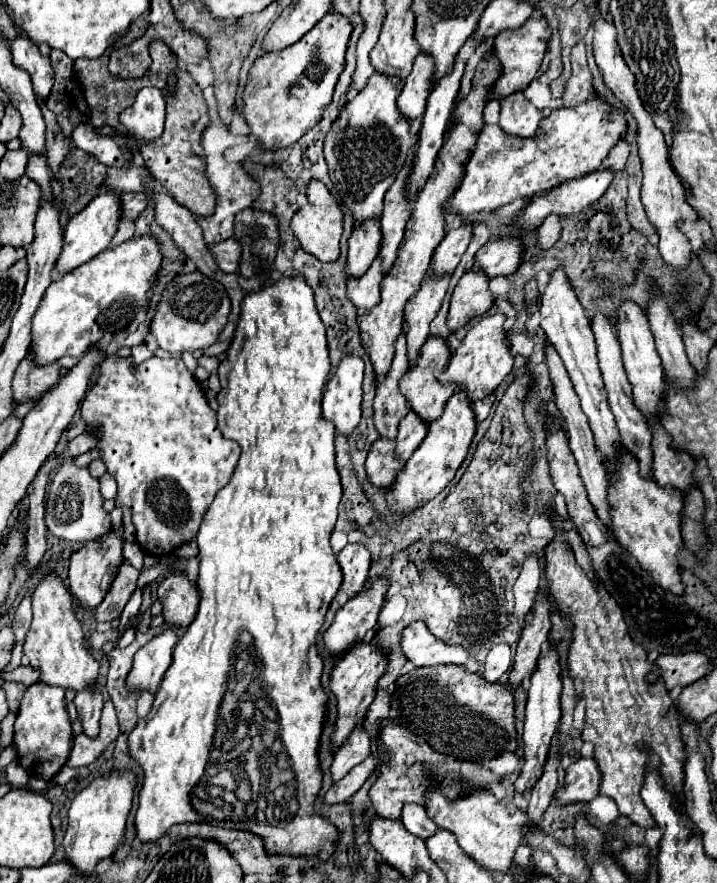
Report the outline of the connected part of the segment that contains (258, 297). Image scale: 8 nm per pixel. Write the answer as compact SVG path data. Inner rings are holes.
M304 276L280 278L274 286L264 284L260 292L246 294L228 358L218 368L222 390L216 396L220 404L218 428L228 440L240 444L242 454L230 484L216 494L198 532L200 606L194 622L178 640L172 666L156 692L156 696L164 696L164 700L156 702L156 710L142 718L128 738L130 754L144 768L144 784L136 812L136 832L142 842L160 838L174 824L200 822L200 814L194 806L202 806L202 822L252 832L264 840L268 854L318 856L320 860L328 860L336 850L336 826L324 820L314 808L314 800L322 788L318 748L328 710L328 696L320 684L324 660L318 656L316 634L342 584L342 570L330 548L330 534L342 498L340 476L334 462L336 428L322 418L320 406L328 372L326 332L312 300L312 288L306 284ZM226 680L228 684L232 684L232 680L252 684L252 694L260 694L260 704L268 704L264 694L270 696L278 712L278 740L276 724L268 726L266 744L258 756L260 794L256 800L244 804L236 794L236 786L212 786L212 780L202 780L202 802L194 802L192 790L206 772L210 740L216 730Z

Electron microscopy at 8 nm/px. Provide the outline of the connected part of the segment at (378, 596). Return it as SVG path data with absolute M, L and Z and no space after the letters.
M374 578L370 588L350 598L338 612L332 626L324 634L326 648L338 656L364 638L378 624L378 614L388 592L388 578Z

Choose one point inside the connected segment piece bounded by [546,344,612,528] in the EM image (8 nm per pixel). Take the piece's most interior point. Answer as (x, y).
(580, 438)

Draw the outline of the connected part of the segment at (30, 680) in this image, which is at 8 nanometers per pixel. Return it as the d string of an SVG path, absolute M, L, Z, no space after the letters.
M18 666L10 672L4 672L2 678L8 682L22 682L26 686L32 686L36 680L36 672L32 672L32 668L28 668L28 666Z

